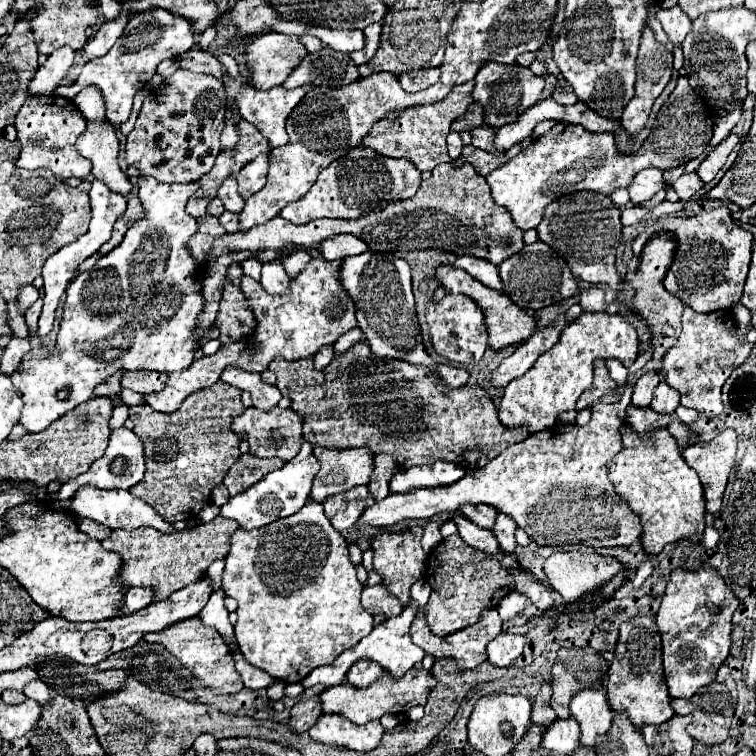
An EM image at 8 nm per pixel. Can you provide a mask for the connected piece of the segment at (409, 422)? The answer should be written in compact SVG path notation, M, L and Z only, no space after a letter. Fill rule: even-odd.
M366 342L354 344L344 356L334 356L334 360L324 370L312 368L312 358L304 358L298 362L286 362L284 358L276 358L270 364L270 370L276 372L276 386L282 396L292 402L292 410L304 418L304 438L312 446L324 448L366 448L372 454L390 454L400 468L424 466L436 460L452 462L464 470L476 470L486 466L492 458L496 458L504 448L524 440L530 436L528 428L508 428L500 422L498 411L487 391L474 384L466 384L460 388L444 388L438 382L436 374L424 372L424 368L408 366L402 360L380 358L370 352Z

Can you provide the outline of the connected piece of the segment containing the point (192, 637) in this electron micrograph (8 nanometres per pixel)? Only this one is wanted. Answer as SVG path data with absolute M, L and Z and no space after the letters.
M198 616L176 622L158 634L148 634L148 636L144 636L144 640L158 642L160 646L164 646L172 656L176 656L182 662L184 668L188 668L192 672L192 676L202 680L206 684L206 688L210 688L216 694L232 694L232 692L238 692L244 688L240 674L234 668L232 654L230 654L228 646L224 644L222 636L214 628L204 628L204 624L200 624Z

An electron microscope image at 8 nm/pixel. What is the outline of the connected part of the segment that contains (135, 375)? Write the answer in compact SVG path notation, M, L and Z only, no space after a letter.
M156 370L125 371L122 379L122 387L134 390L140 394L154 394L162 392L164 384L168 380L168 374L156 372Z

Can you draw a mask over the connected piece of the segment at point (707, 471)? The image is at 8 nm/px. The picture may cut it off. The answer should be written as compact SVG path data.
M726 428L710 442L694 442L684 448L682 456L692 466L704 486L706 512L714 514L722 506L726 482L736 458L736 430Z

